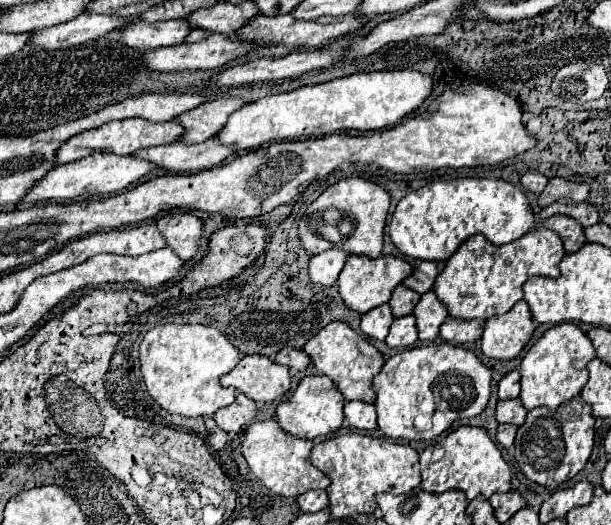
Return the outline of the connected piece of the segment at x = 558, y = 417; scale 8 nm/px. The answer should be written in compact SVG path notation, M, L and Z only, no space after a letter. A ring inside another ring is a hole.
M581 395L563 403L555 411L551 411L547 407L537 407L529 413L521 405L519 399L499 401L497 421L513 423L513 425L521 425L525 421L517 429L515 461L527 479L531 479L537 485L547 487L547 489L557 489L559 485L573 479L585 467L585 463L591 455L591 449L593 449L595 419L591 415L591 405ZM525 415L527 415L527 419L525 419Z

